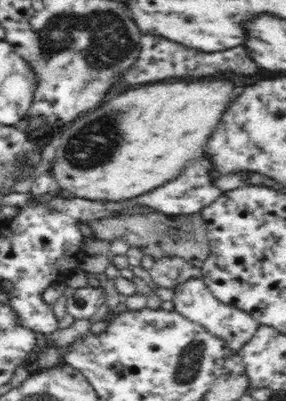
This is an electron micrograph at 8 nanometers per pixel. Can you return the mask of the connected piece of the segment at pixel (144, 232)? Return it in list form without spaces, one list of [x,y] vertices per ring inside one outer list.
[[[151,212],[149,214],[136,214],[136,215],[119,215],[114,218],[102,219],[99,221],[94,221],[90,223],[89,226],[94,232],[94,236],[99,239],[106,240],[107,242],[112,242],[115,238],[120,238],[124,240],[130,247],[136,246],[144,251],[145,255],[153,256],[155,260],[159,258],[165,258],[165,256],[178,256],[187,262],[191,262],[193,266],[197,268],[202,268],[204,262],[209,256],[210,248],[207,238],[207,227],[205,219],[200,212],[191,215],[180,215],[173,216]]]

